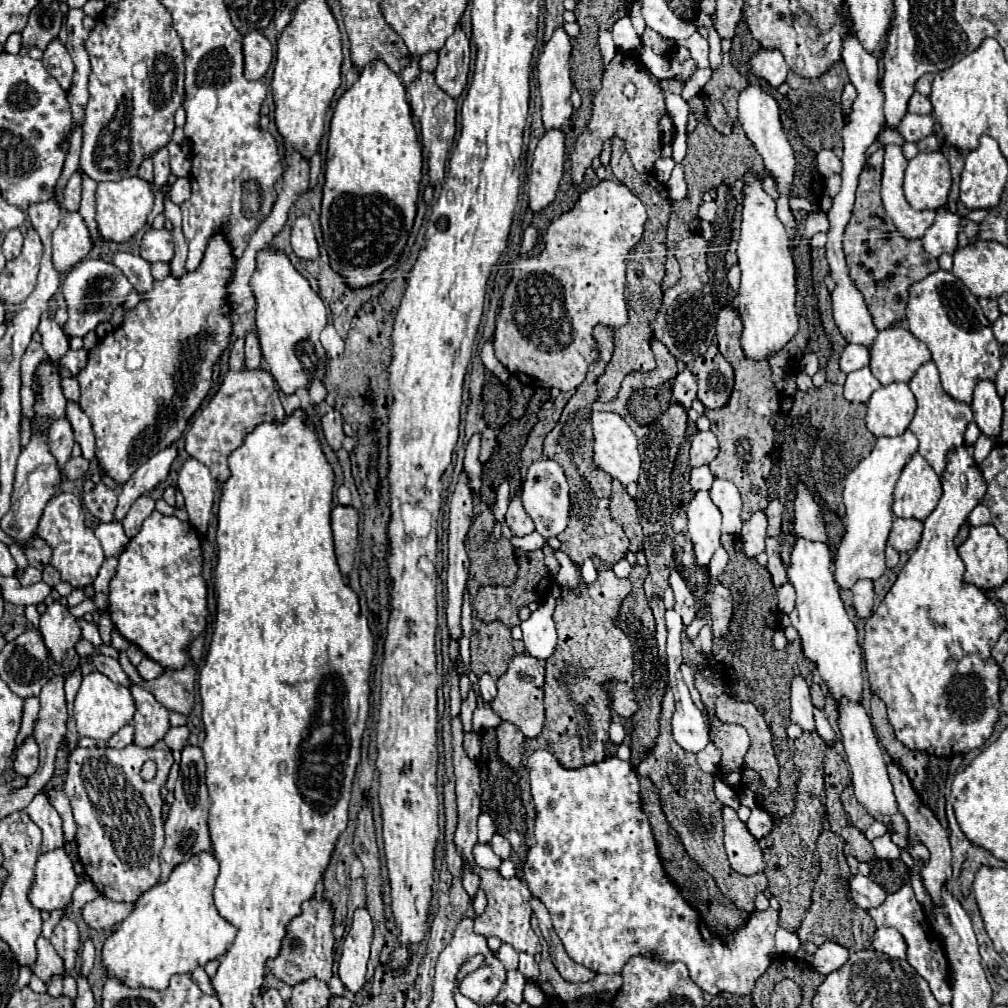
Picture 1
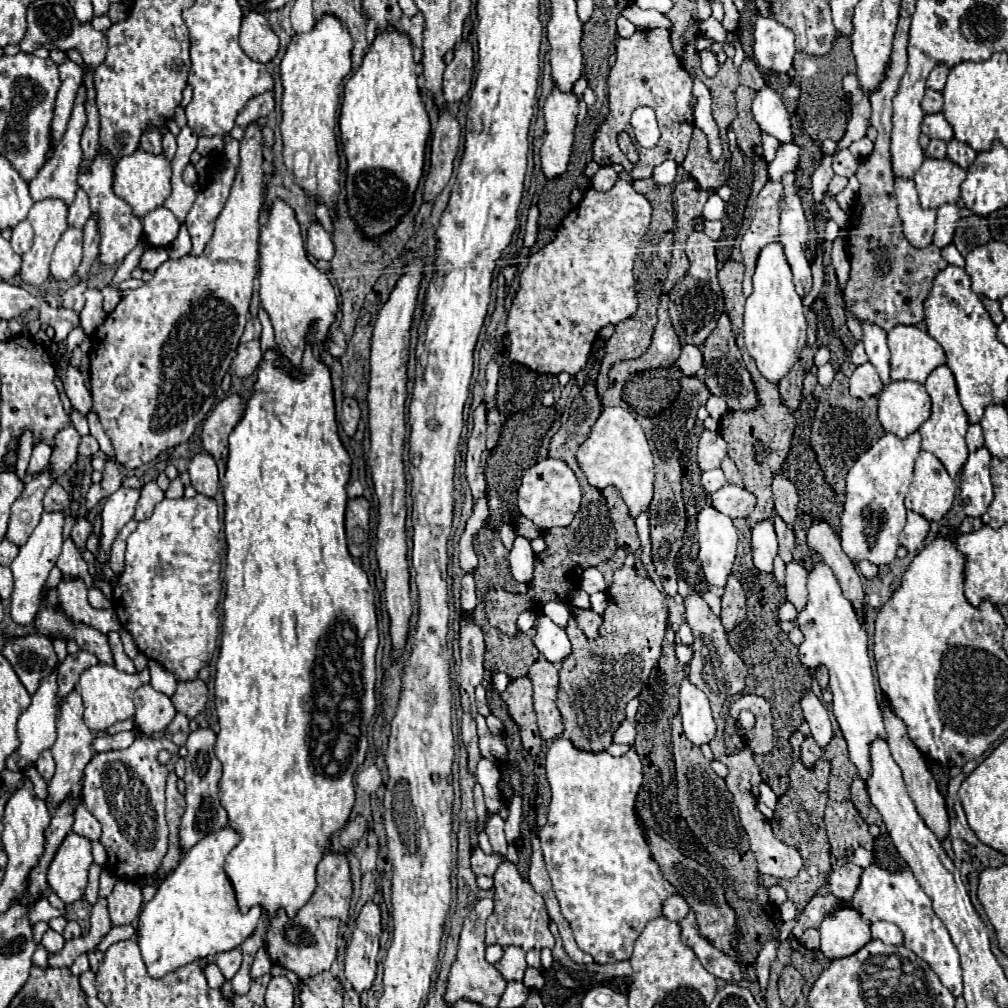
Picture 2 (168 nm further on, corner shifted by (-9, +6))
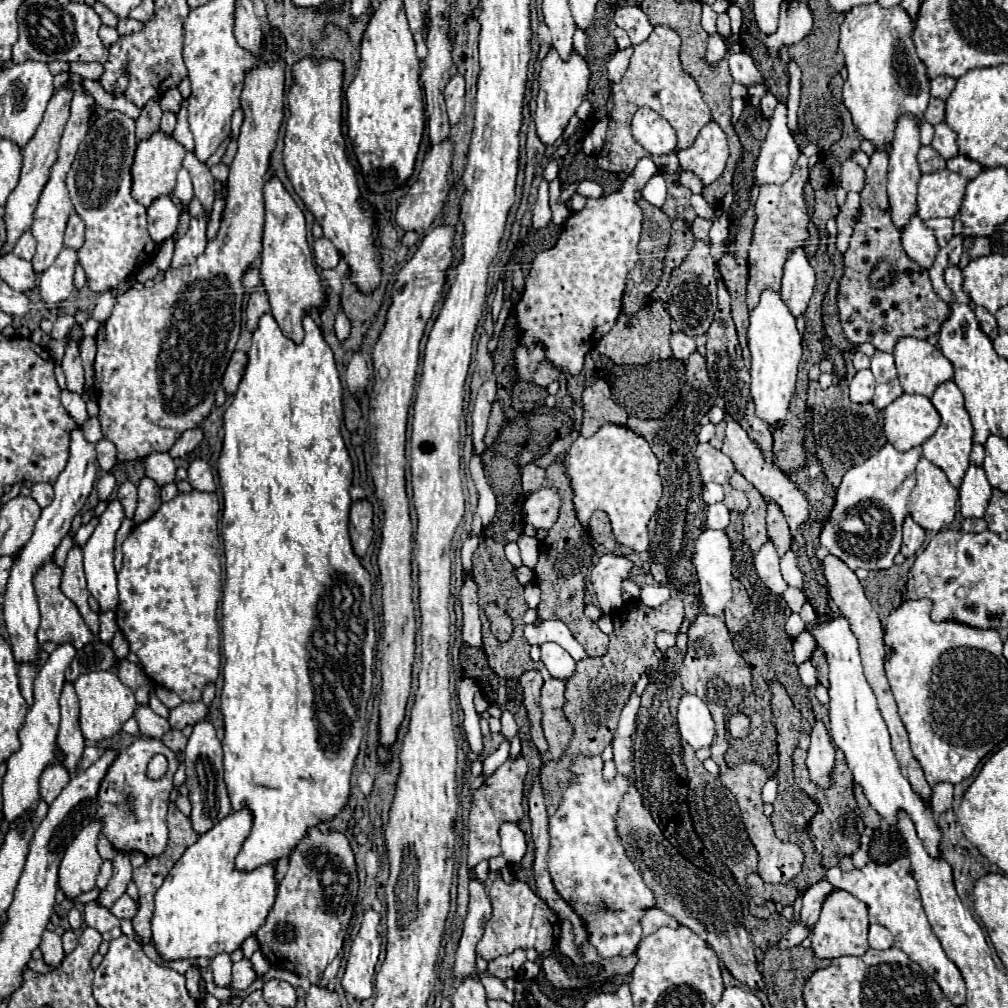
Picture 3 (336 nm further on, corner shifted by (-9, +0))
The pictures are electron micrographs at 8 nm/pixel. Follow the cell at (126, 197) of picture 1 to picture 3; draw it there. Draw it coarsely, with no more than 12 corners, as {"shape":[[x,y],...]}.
{"shape":[[162,132],[138,142],[132,198],[172,194],[186,150]]}

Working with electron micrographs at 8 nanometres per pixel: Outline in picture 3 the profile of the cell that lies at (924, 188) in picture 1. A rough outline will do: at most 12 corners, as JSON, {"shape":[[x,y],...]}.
{"shape":[[950,170],[922,174],[918,216],[954,218],[966,178]]}

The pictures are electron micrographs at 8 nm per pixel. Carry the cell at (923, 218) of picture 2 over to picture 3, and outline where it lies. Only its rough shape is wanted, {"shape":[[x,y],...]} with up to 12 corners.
{"shape":[[918,214],[902,230],[906,254],[930,268],[936,252],[934,230]]}

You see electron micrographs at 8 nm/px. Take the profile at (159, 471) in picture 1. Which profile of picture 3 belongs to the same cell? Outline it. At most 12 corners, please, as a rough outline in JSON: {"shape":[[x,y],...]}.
{"shape":[[110,500],[84,546],[88,590],[118,606],[114,540],[126,514]]}

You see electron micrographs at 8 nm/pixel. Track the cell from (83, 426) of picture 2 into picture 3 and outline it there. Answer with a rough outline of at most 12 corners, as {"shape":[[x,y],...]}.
{"shape":[[62,390],[62,406],[78,428],[88,420],[82,396]]}

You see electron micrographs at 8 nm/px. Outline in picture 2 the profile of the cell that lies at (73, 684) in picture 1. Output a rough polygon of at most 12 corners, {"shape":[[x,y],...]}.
{"shape":[[82,698],[62,700],[52,756],[48,804],[80,788],[92,760],[92,732]]}

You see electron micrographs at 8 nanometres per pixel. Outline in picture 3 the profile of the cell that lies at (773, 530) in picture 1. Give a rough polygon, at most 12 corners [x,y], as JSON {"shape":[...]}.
{"shape":[[726,416],[722,452],[766,500],[792,534],[808,500],[738,422]]}

